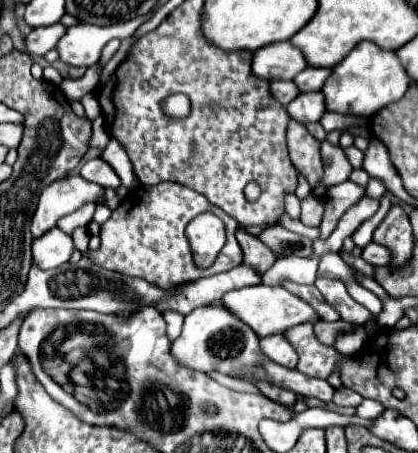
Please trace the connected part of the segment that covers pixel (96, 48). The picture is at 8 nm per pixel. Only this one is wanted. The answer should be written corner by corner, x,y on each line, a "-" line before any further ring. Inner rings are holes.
77,24
67,28
57,44
59,58
69,66
93,66
99,62
103,46
111,38
125,38
125,24

